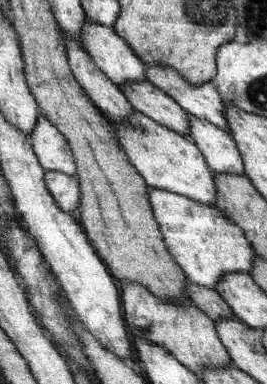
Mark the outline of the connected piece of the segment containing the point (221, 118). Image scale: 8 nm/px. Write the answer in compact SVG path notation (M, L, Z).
M147 65L147 80L168 92L190 115L207 119L229 132L226 100L213 82L196 85L172 66Z

